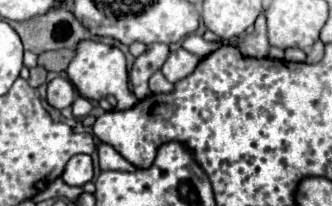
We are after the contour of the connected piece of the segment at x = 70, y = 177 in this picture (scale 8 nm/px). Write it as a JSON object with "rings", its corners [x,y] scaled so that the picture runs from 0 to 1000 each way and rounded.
{"rings":[[[235,748],[217,757],[193,816],[187,874],[205,903],[253,903],[259,883],[271,883],[283,854],[283,816],[277,816],[277,767],[259,748]]]}

